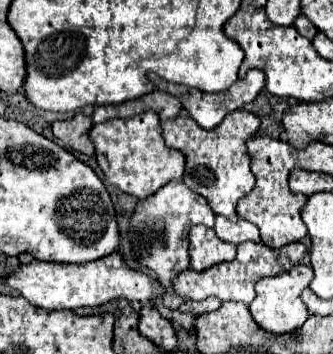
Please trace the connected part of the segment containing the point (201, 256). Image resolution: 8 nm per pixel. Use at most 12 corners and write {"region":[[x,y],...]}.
{"region":[[193,226],[191,270],[203,272],[235,258],[235,246],[213,228]]}

